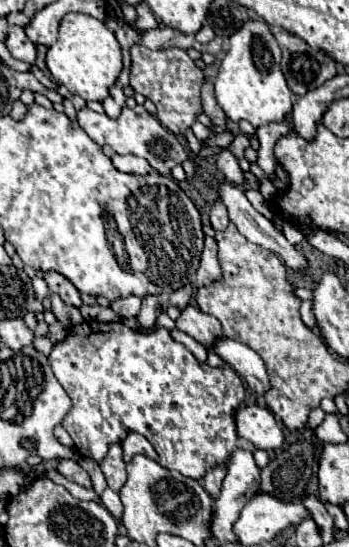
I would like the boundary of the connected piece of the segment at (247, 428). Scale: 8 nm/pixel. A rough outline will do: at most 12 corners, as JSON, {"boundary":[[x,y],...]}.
{"boundary":[[267,407],[235,411],[239,437],[271,451],[283,431]]}

